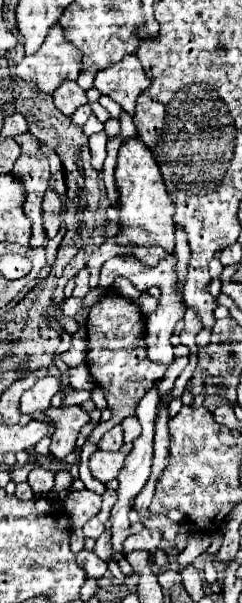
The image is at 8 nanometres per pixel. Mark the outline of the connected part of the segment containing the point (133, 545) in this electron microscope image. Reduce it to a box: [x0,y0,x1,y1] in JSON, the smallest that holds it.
[124,530,162,550]

